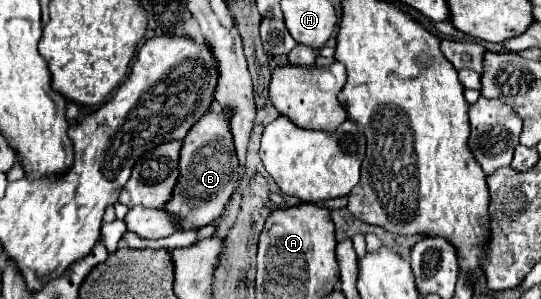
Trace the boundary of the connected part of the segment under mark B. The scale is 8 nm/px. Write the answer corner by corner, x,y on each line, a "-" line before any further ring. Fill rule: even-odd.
206,114
186,134
180,150
180,180
172,192
172,200
162,210
180,220
180,230
198,230
212,224
228,204
238,182
238,158
234,152
232,134
228,128
228,114

